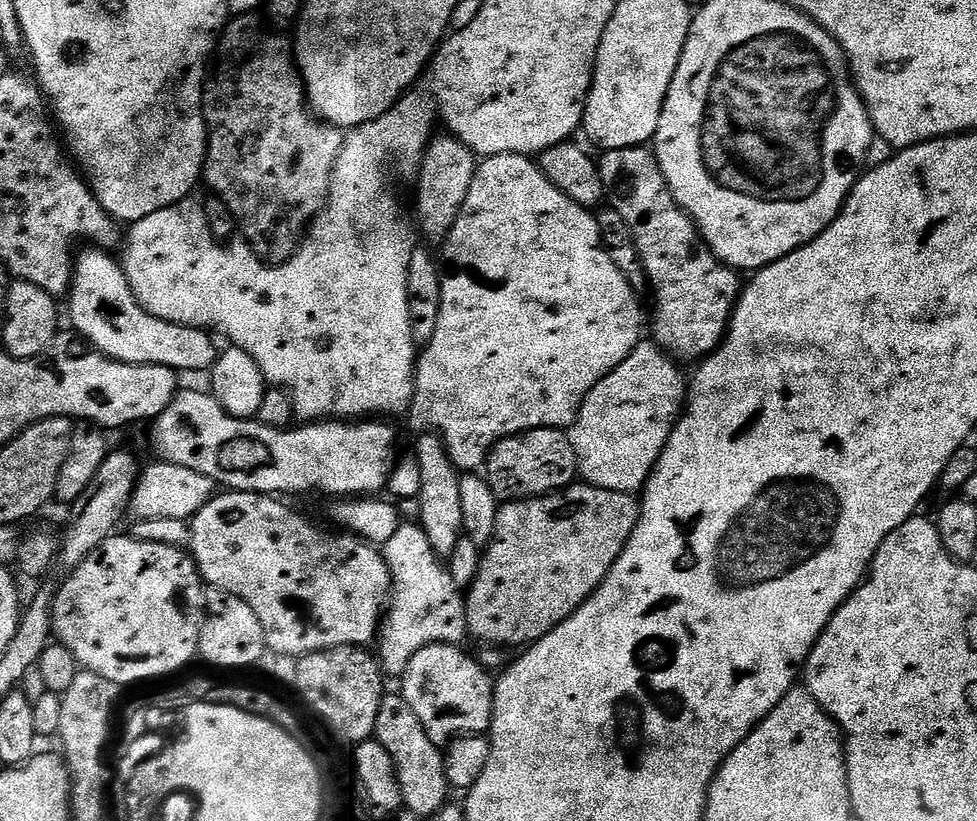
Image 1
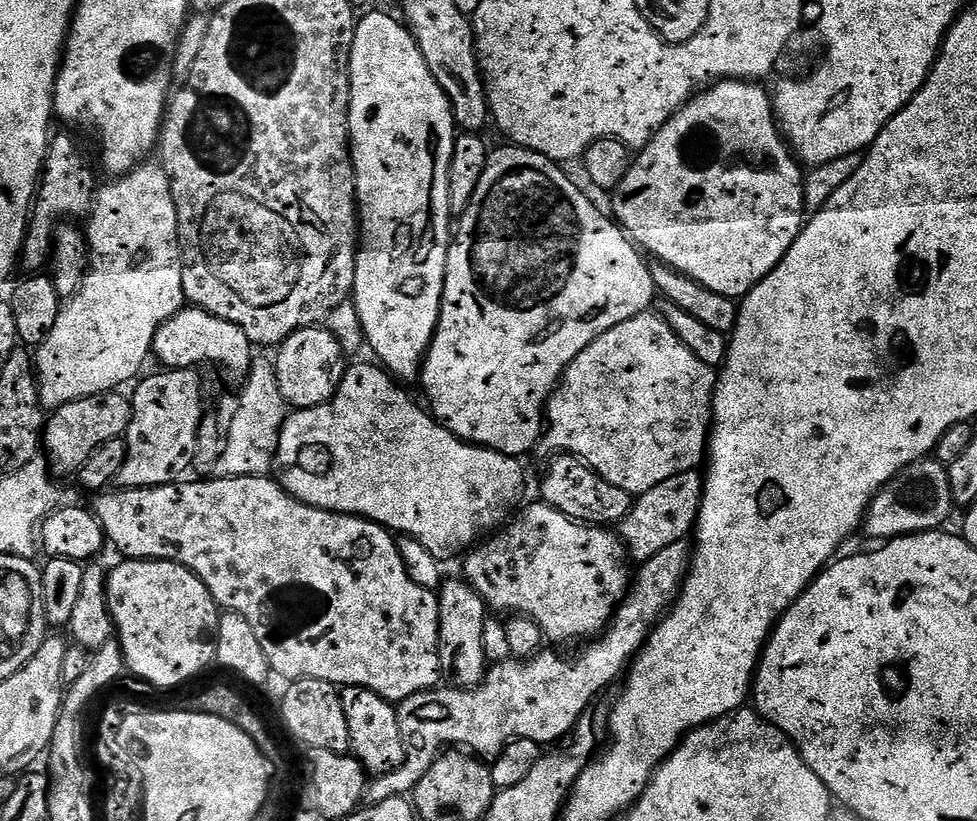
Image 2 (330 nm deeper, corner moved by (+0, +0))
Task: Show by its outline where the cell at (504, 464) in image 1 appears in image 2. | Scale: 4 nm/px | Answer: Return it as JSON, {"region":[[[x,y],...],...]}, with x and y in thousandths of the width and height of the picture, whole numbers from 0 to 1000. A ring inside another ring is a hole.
{"region":[[[573,553],[561,570],[553,599],[556,613],[571,620],[584,633],[603,641],[631,641],[641,631],[649,613],[648,600],[624,592],[611,575],[588,555]]]}

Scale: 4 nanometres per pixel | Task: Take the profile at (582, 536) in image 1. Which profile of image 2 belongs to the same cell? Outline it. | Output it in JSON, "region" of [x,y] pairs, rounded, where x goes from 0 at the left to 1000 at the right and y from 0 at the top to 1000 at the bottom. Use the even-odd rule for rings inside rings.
{"region":[[[712,572],[690,577],[690,582],[669,592],[669,597],[654,600],[641,631],[633,639],[633,652],[641,664],[642,676],[648,683],[658,685],[669,680],[673,670],[682,670],[682,665],[690,660],[704,658],[716,629],[720,605],[721,580]]]}

